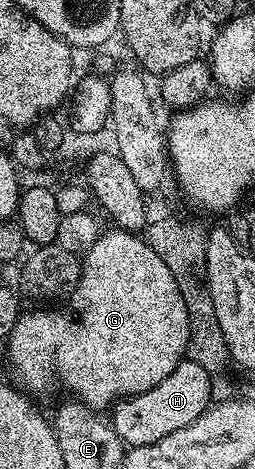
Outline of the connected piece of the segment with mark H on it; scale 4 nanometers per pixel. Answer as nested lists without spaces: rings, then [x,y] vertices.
[[[184,360],[157,384],[157,388],[149,388],[149,392],[135,394],[131,398],[116,401],[113,406],[115,415],[109,418],[115,427],[117,436],[128,447],[144,446],[145,444],[157,444],[165,440],[177,428],[185,428],[193,424],[193,420],[206,412],[208,406],[212,405],[211,385],[213,376],[200,364]]]

